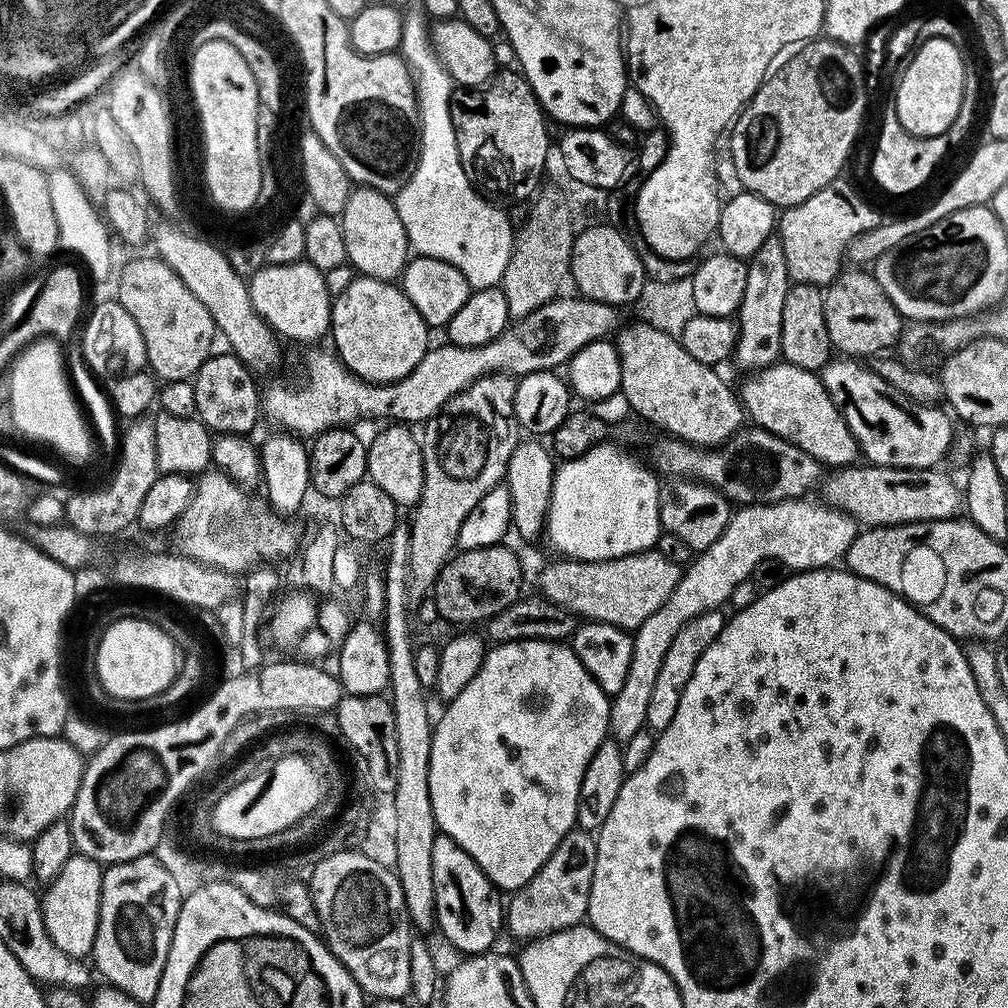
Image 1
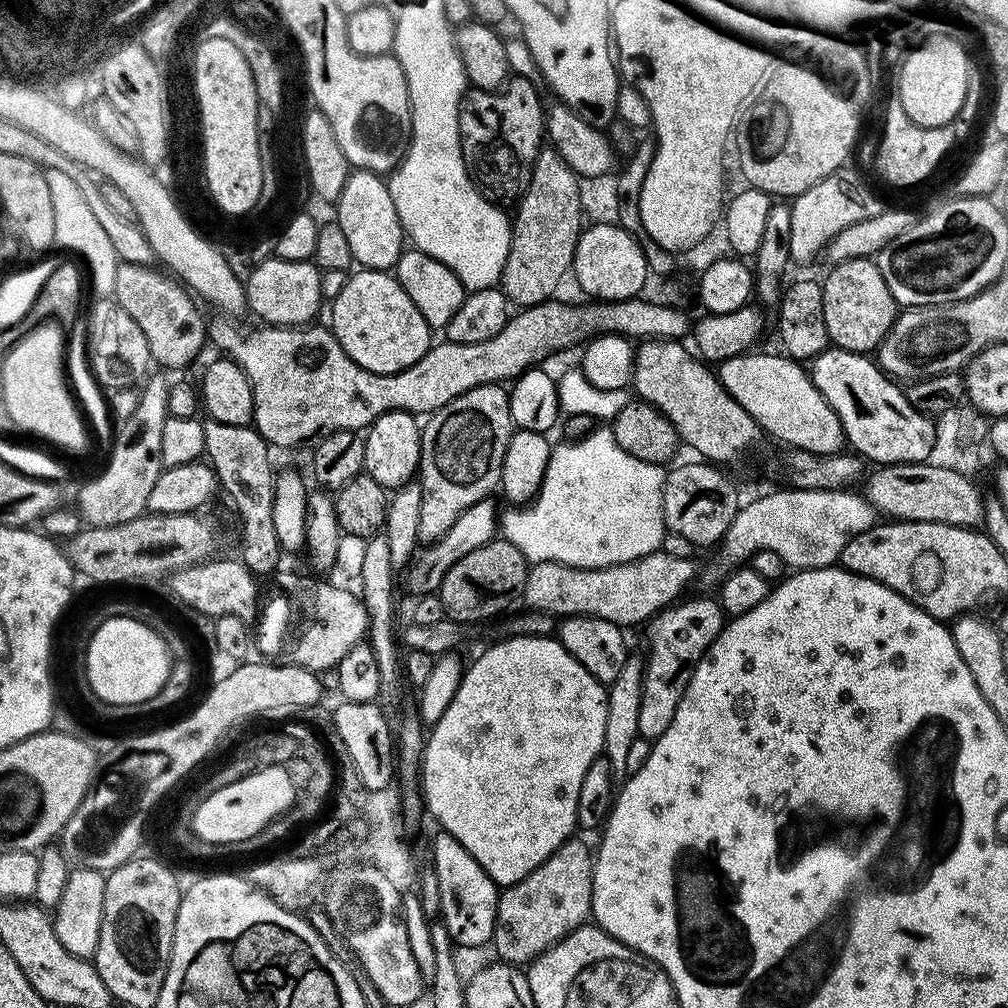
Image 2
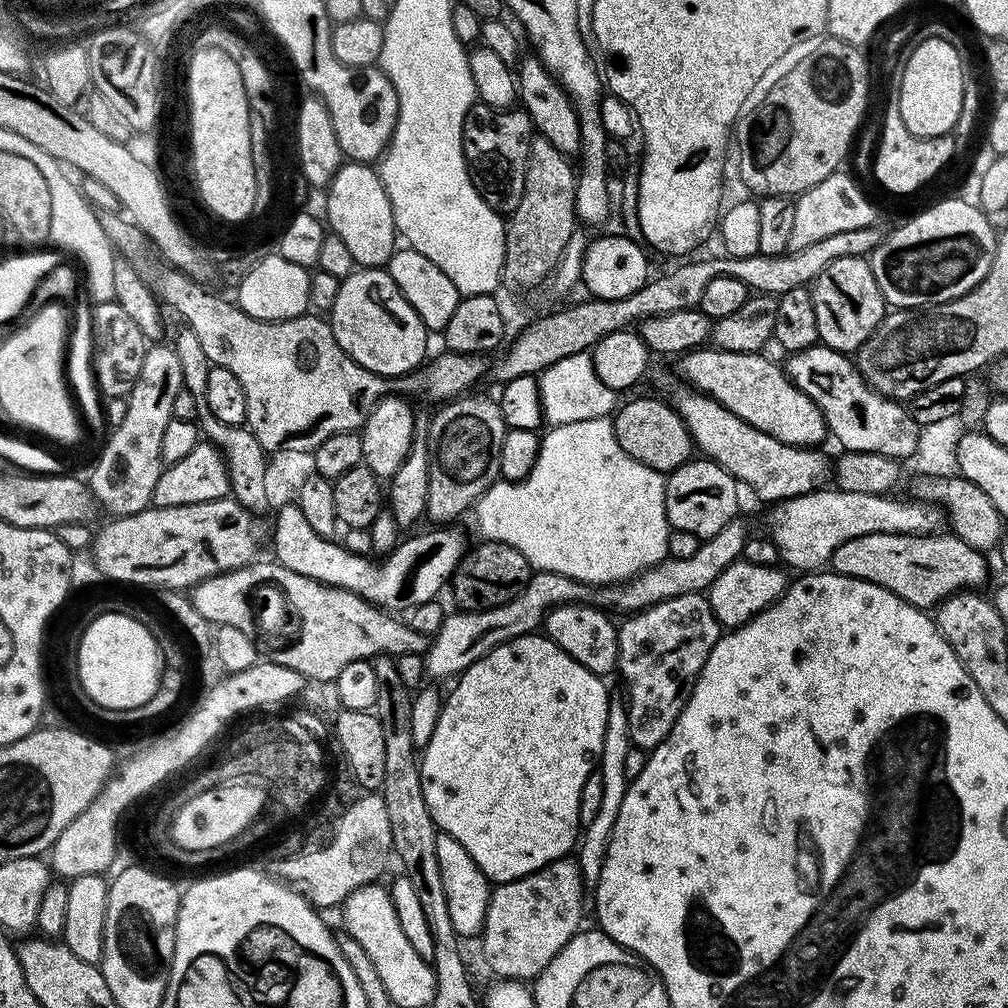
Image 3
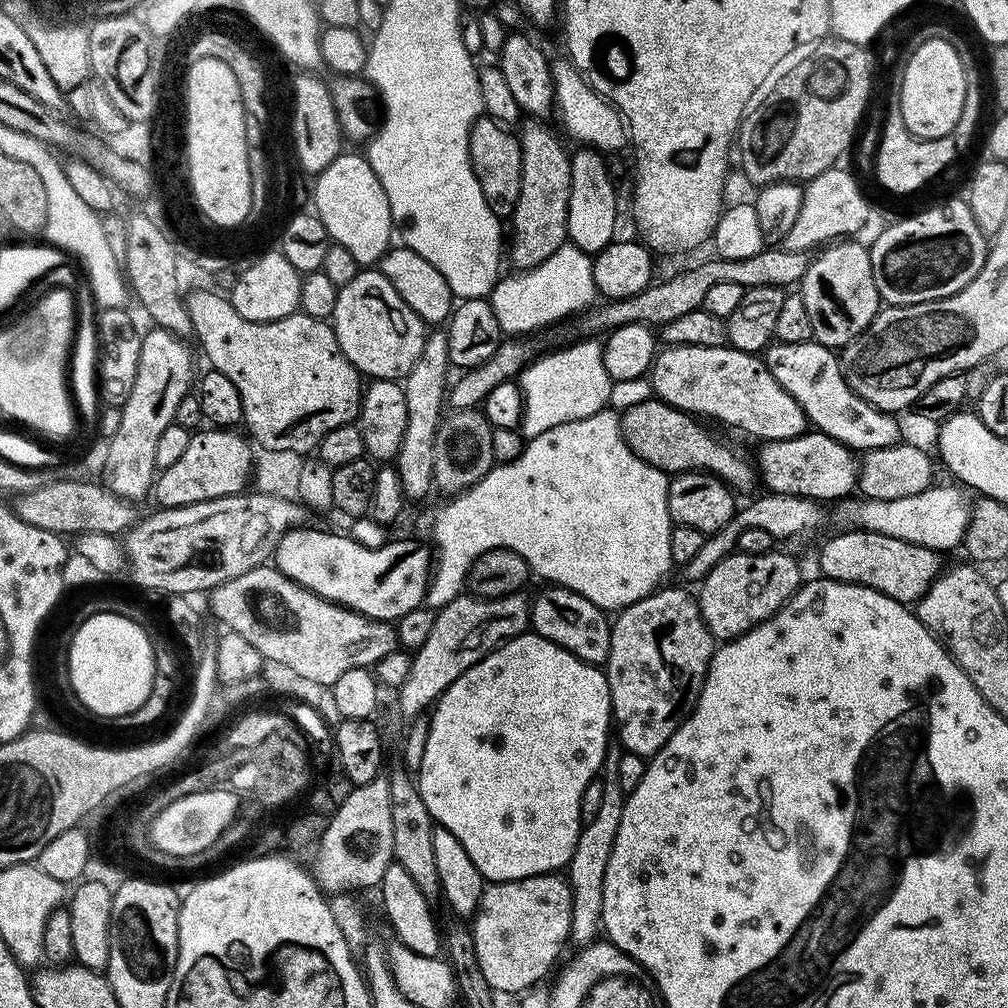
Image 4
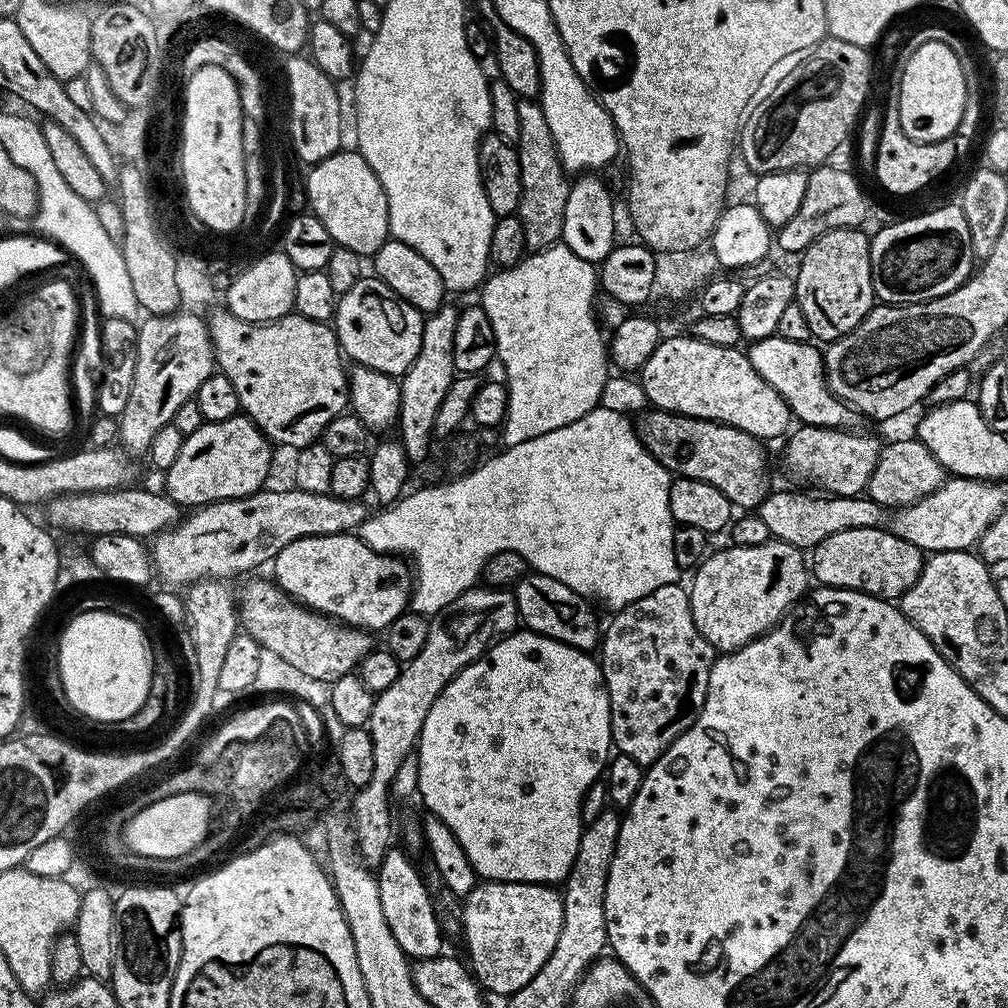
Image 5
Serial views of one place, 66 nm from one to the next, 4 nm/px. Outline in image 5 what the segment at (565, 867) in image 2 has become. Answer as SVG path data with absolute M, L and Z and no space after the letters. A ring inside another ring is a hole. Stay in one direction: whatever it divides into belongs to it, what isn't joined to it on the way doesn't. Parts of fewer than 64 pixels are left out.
M490 880L477 883L476 888L470 890L470 894L463 897L462 901L462 944L468 947L467 959L470 961L471 973L476 977L476 983L489 993L497 992L501 998L507 998L513 992L520 992L522 986L526 986L526 982L530 982L534 974L542 970L546 958L554 954L554 946L558 946L558 934L562 934L564 921L563 895L551 884L515 884L505 880Z

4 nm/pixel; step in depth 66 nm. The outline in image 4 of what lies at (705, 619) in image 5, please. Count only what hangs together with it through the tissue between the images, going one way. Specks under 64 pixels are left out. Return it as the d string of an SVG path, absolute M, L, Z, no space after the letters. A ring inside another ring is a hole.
M781 550L766 554L742 554L735 551L722 558L710 574L699 581L698 603L700 613L713 640L727 642L746 634L766 618L770 618L795 594L802 583L800 568L792 556Z

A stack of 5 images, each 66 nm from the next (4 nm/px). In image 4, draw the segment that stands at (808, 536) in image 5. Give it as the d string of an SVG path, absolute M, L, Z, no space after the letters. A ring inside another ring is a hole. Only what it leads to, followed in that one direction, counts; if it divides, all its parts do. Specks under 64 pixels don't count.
M768 492L757 500L752 500L748 505L741 507L732 515L732 520L722 530L711 533L703 542L702 550L698 550L695 558L690 558L688 564L683 565L682 572L685 572L693 582L703 580L722 558L731 556L736 551L736 543L742 535L742 530L770 530L770 534L777 542L792 540L795 536L808 536L824 524L825 505L818 500L802 498L801 496L791 496L790 494L778 494Z

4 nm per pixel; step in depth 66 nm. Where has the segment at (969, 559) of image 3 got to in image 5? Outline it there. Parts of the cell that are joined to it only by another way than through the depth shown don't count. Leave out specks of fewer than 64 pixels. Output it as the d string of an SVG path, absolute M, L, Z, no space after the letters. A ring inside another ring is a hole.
M887 527L851 528L822 538L810 549L810 576L821 588L858 590L879 600L896 602L918 580L925 559L918 546L898 538Z

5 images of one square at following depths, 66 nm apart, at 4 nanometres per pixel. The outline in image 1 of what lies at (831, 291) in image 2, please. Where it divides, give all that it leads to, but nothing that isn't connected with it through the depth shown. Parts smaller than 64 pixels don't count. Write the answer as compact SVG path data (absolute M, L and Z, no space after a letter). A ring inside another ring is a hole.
M841 271L824 292L826 330L830 330L833 349L848 358L872 358L877 354L887 353L884 352L887 348L895 349L900 334L906 327L900 312L890 302L886 290L882 290L871 271L848 271Z

